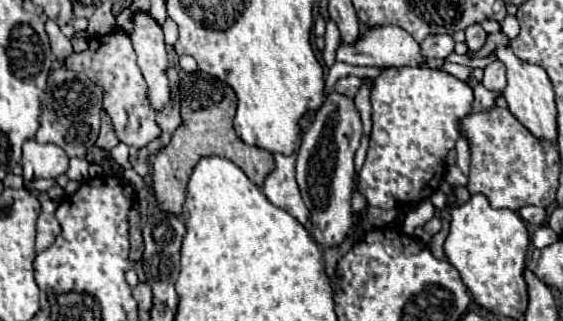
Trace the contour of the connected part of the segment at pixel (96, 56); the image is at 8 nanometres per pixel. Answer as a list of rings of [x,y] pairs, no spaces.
[[[116,30],[100,38],[90,40],[90,48],[80,54],[72,54],[66,58],[66,68],[74,72],[86,74],[92,82],[104,88],[104,110],[112,118],[114,132],[120,142],[142,148],[148,142],[156,140],[160,136],[160,128],[154,122],[156,110],[150,106],[150,100],[146,96],[146,82],[144,76],[136,64],[136,52],[132,50],[132,40],[126,32]]]

